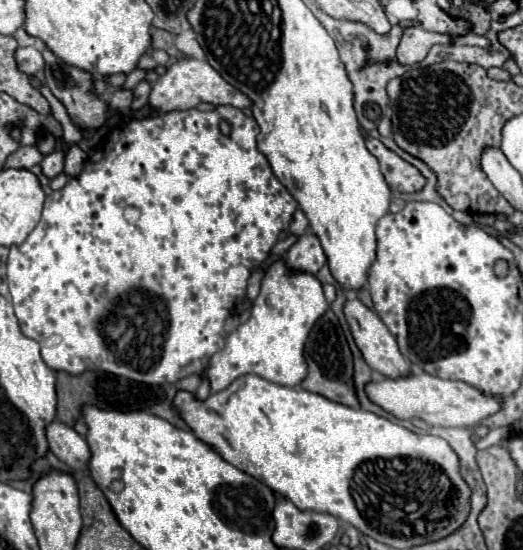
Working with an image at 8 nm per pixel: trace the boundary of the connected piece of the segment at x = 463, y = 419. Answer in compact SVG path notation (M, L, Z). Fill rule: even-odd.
M412 372L400 378L382 378L366 384L366 396L388 414L400 420L422 418L430 426L476 426L482 418L498 412L500 400L480 394L480 390L458 382L442 380L428 372Z

